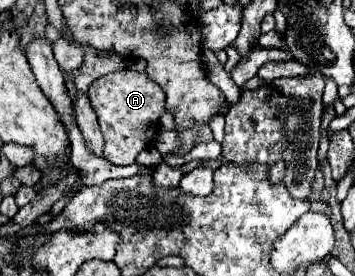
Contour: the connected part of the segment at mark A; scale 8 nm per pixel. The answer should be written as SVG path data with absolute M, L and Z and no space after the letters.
M131 69L107 73L89 85L91 107L97 113L101 133L105 137L103 157L113 165L131 165L137 155L151 147L157 131L159 119L165 113L165 93L149 79L147 73L137 73Z

